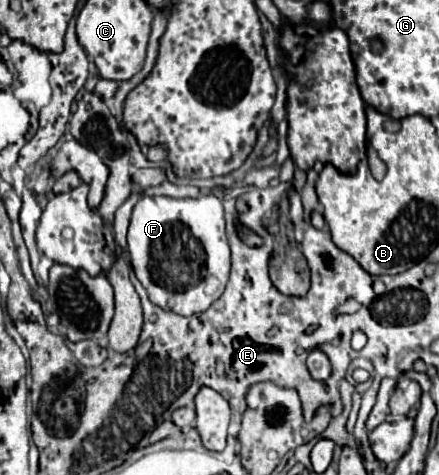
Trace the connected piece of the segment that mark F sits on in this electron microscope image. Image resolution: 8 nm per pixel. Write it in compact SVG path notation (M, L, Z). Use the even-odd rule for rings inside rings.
M211 194L183 200L169 196L143 196L133 208L127 242L139 282L147 290L149 300L163 310L191 316L207 310L223 294L231 270L231 252L219 198Z

